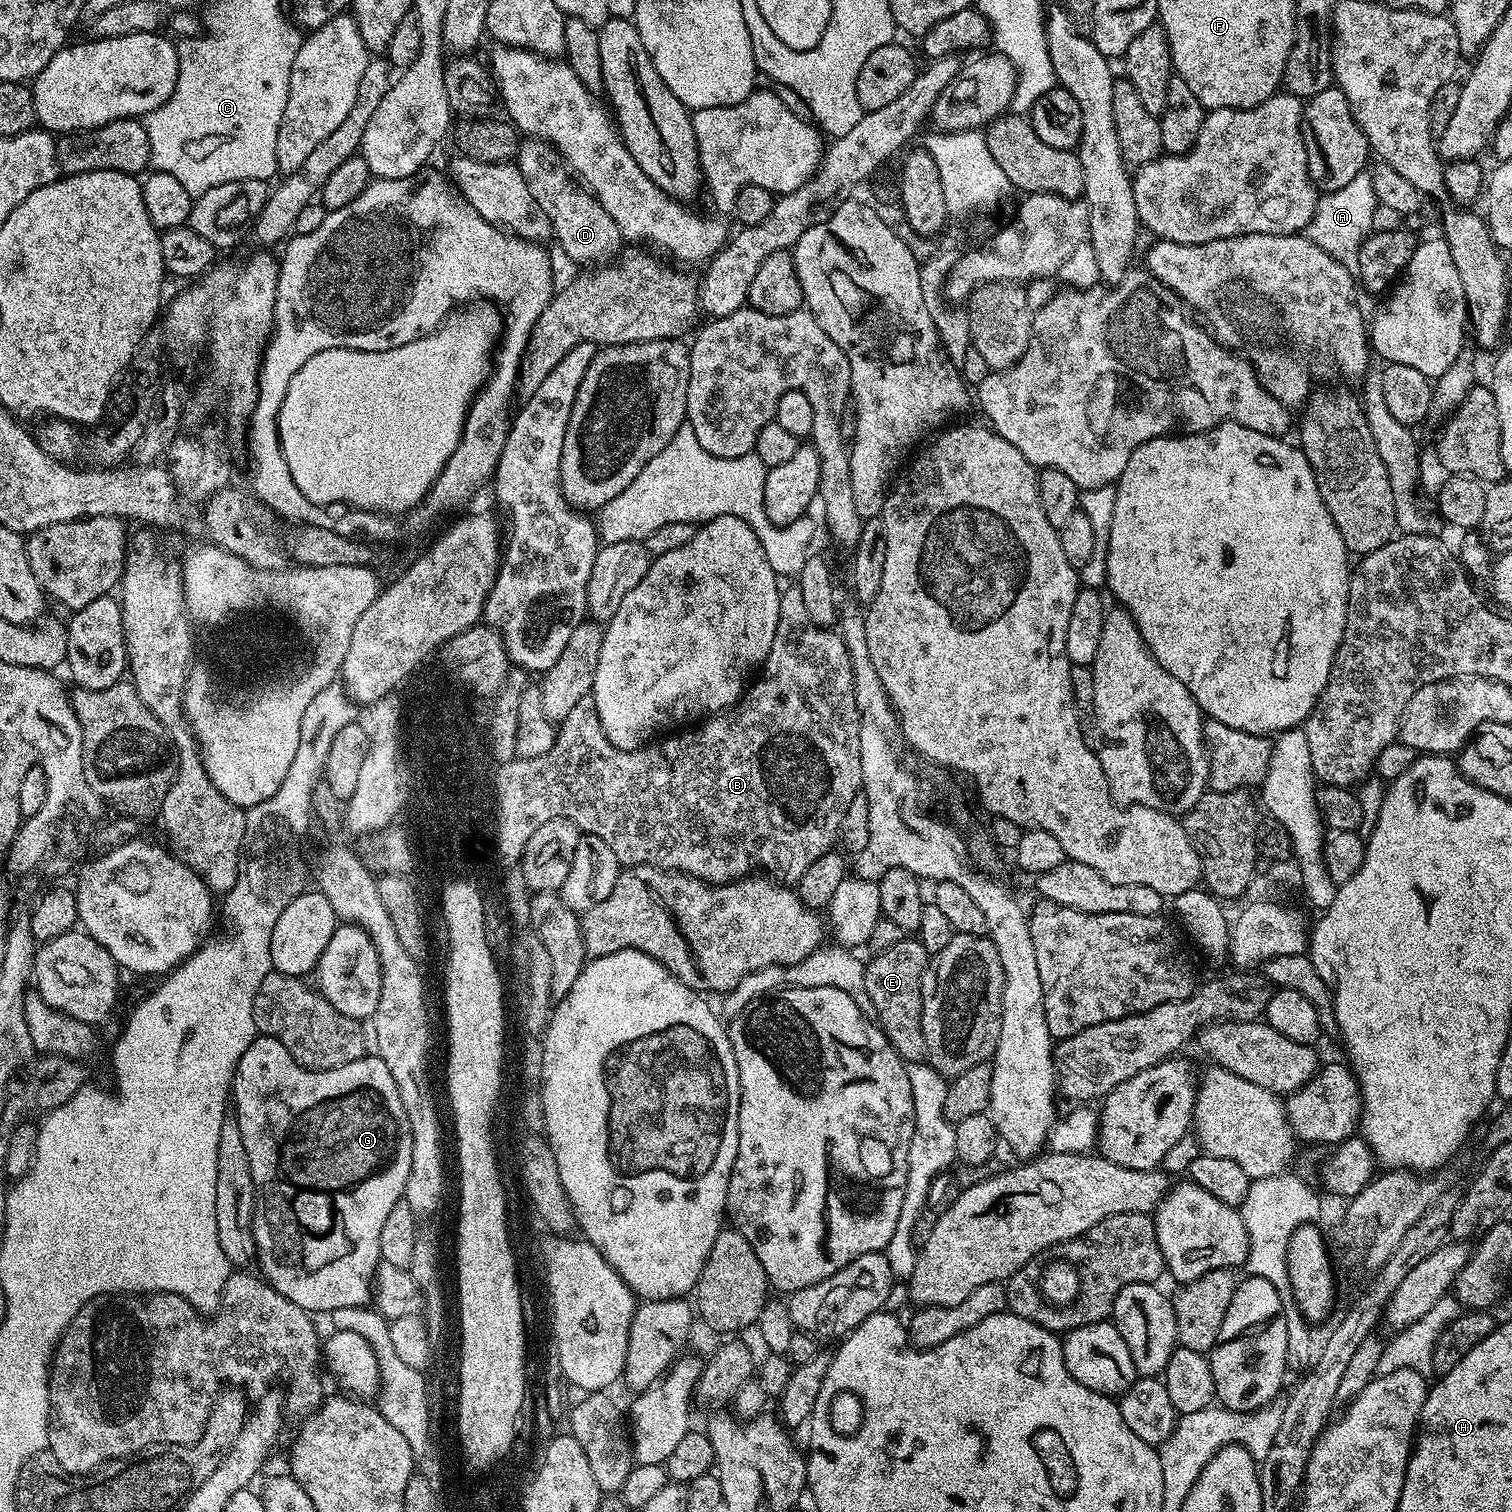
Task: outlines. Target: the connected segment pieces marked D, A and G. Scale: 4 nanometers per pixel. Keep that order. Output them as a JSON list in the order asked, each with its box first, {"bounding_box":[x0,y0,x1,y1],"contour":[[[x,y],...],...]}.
[{"bounding_box":[516,140,624,266],"contour":[[[544,140],[523,141],[517,147],[516,165],[526,181],[526,186],[529,187],[530,194],[550,221],[555,241],[560,242],[561,248],[574,263],[584,264],[580,266],[600,266],[611,261],[608,260],[611,256],[621,255],[620,248],[624,246],[624,239],[617,224],[610,214],[603,210],[602,204],[592,196],[591,192],[574,182],[567,165],[551,144]]]},{"bounding_box":[1306,171,1379,273],"contour":[[[1362,171],[1353,181],[1336,191],[1325,193],[1318,201],[1314,218],[1308,224],[1306,235],[1316,246],[1326,250],[1350,273],[1360,271],[1360,250],[1373,231],[1375,208],[1379,205],[1374,192],[1371,173]]]},{"bounding_box":[230,1035,412,1314],"contour":[[[257,1035],[256,1041],[248,1047],[246,1054],[242,1054],[238,1062],[232,1079],[230,1100],[234,1108],[236,1104],[234,1115],[238,1130],[242,1134],[242,1146],[246,1146],[246,1155],[250,1158],[250,1174],[254,1174],[256,1213],[252,1219],[252,1233],[256,1243],[256,1260],[258,1265],[260,1264],[259,1271],[263,1279],[267,1280],[274,1290],[278,1290],[278,1294],[290,1298],[294,1306],[302,1306],[313,1314],[330,1314],[339,1308],[365,1307],[374,1296],[376,1267],[381,1262],[378,1238],[382,1235],[382,1225],[386,1222],[390,1210],[394,1210],[399,1200],[404,1199],[406,1182],[410,1178],[412,1131],[406,1118],[406,1106],[402,1106],[398,1086],[394,1086],[394,1078],[390,1075],[386,1062],[382,1062],[379,1056],[364,1055],[334,1069],[312,1071],[299,1065],[281,1042],[272,1037]]]}]

